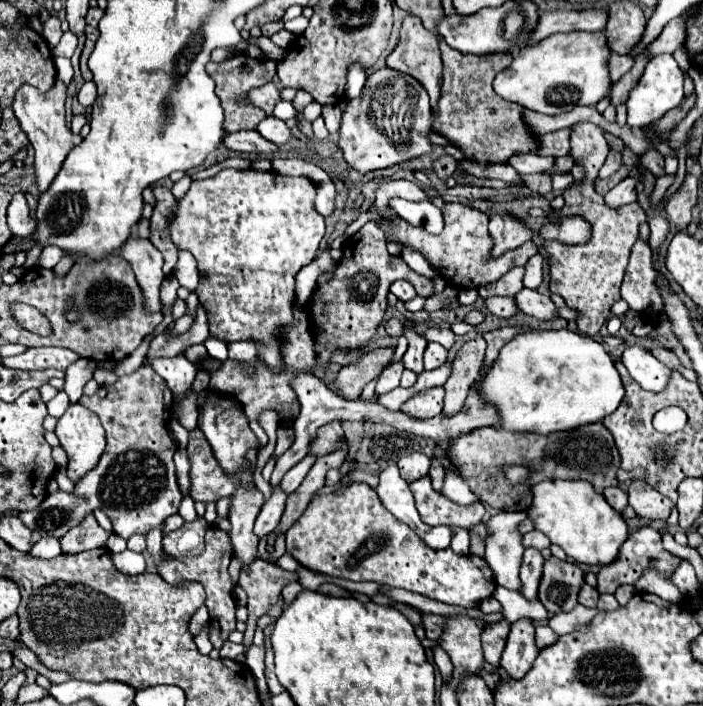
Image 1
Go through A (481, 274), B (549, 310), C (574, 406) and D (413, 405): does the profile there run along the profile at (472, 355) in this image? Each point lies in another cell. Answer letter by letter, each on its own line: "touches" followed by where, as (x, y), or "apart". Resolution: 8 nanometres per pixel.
A: apart
B: apart
C: touches (479, 376)
D: touches (444, 397)

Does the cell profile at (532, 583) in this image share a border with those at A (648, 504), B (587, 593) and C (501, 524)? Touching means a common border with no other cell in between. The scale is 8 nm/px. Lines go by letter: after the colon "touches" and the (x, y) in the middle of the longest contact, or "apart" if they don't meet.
A: apart
B: apart
C: touches (519, 570)

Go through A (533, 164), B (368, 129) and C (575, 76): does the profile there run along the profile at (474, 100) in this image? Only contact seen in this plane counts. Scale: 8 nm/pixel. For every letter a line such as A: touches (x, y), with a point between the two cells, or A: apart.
A: touches (521, 154)
B: touches (431, 121)
C: touches (501, 96)

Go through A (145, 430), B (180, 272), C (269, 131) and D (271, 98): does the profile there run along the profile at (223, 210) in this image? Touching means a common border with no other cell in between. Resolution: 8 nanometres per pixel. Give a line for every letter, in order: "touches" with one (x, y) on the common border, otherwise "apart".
A: touches (207, 316)
B: touches (195, 263)
C: apart
D: apart

